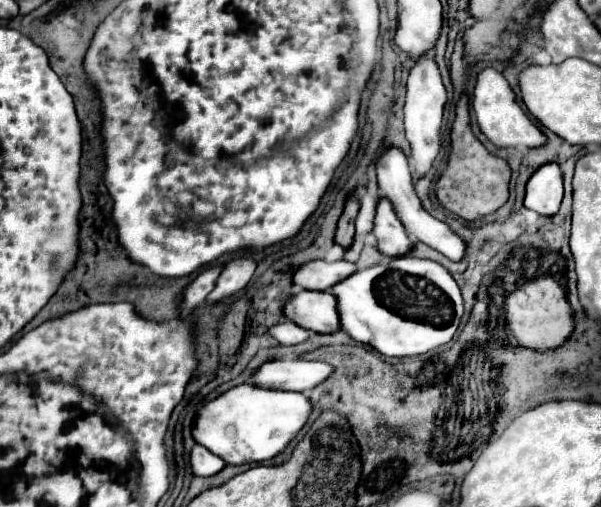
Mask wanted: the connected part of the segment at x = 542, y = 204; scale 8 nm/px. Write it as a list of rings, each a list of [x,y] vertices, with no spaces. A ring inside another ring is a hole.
[[[556,163],[542,165],[526,185],[526,209],[532,209],[540,215],[556,215],[562,203],[562,171]]]

